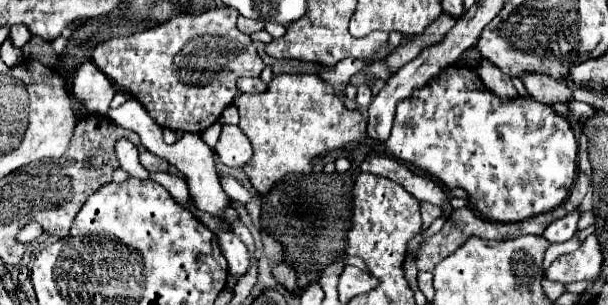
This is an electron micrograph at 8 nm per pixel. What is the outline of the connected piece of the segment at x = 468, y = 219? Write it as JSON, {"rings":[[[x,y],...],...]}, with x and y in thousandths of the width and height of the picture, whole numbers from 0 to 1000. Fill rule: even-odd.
{"rings":[[[952,567],[952,574],[949,574],[949,593],[946,593],[946,613],[942,613],[939,639],[933,646],[933,659],[929,659],[926,672],[913,679],[910,692],[900,692],[900,698],[870,711],[870,718],[863,718],[863,725],[847,725],[847,731],[814,731],[814,725],[798,725],[798,718],[791,718],[791,711],[788,711],[778,685],[771,685],[771,679],[748,685],[748,692],[738,705],[738,718],[732,725],[729,751],[725,751],[722,764],[715,764],[712,777],[706,777],[706,784],[689,810],[689,823],[686,823],[686,882],[709,889],[722,856],[729,856],[738,830],[745,830],[745,823],[748,823],[758,797],[765,797],[765,784],[775,777],[775,770],[794,777],[794,784],[844,784],[844,777],[850,777],[850,770],[867,770],[867,764],[873,764],[873,770],[890,770],[890,764],[900,751],[900,738],[903,738],[906,725],[913,725],[916,711],[936,698],[936,685],[949,685],[952,666],[959,659],[959,646],[962,646],[965,626],[969,626],[969,580],[965,580],[962,567]]]}

